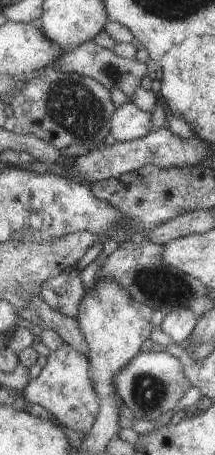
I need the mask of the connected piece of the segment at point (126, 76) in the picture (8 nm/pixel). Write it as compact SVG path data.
M93 40L86 41L71 51L62 51L60 57L50 67L57 68L62 72L76 73L90 77L107 89L116 87L128 100L133 90L139 86L139 80L151 74L151 65L145 65L135 58L117 56L113 52L113 49L99 47Z

